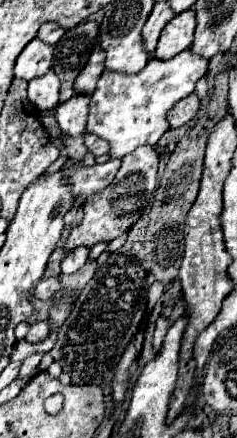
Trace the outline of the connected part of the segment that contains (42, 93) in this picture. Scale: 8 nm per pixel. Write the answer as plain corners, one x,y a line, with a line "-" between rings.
49,70
47,74
29,80
29,100
39,110
55,110
59,106
59,88
61,80
53,70

